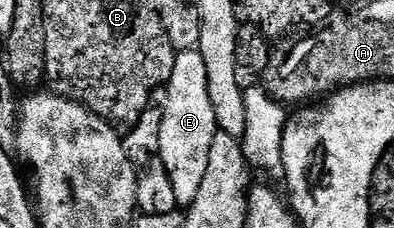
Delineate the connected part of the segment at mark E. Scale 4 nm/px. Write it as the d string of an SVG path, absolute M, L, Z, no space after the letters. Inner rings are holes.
M191 49L178 53L172 76L165 86L166 92L167 102L158 125L159 152L171 176L171 188L175 188L178 207L188 208L199 196L203 176L207 174L214 136L219 132L211 106L210 88L207 87L207 66L200 51Z

